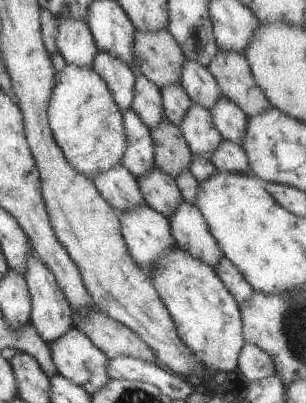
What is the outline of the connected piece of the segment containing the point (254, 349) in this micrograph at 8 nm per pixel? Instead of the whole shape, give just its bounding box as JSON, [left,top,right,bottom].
[237,343,276,382]

